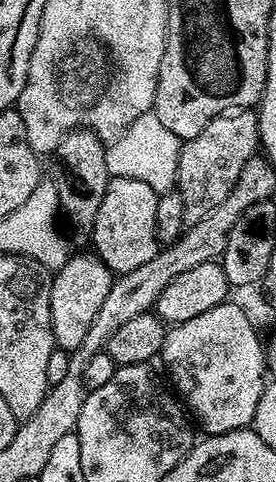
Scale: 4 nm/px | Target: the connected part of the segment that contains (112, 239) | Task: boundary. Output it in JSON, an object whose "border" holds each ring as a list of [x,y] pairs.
{"border":[[[114,177],[107,183],[99,215],[95,215],[91,245],[94,245],[92,248],[96,256],[114,275],[135,271],[135,267],[143,267],[143,263],[155,259],[159,248],[155,231],[158,196],[158,193],[151,191],[151,187],[147,187],[147,183],[139,183],[139,179]]]}

